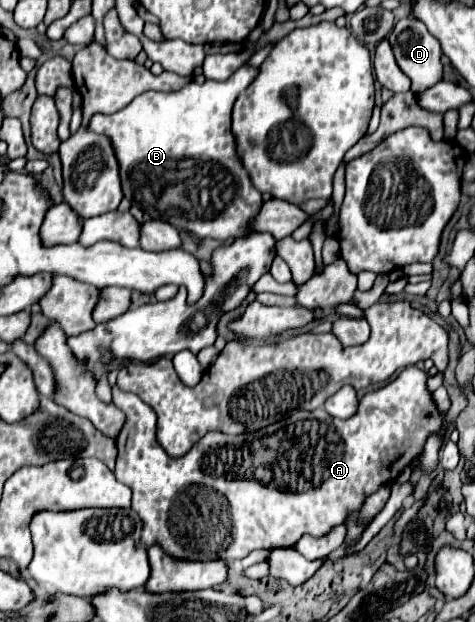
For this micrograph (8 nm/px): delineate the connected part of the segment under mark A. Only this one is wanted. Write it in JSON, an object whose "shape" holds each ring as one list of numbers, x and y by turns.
{"shape":[[409,366,387,386,365,394,359,400,357,412,347,420,331,418,321,408,311,412,297,410,281,422,253,434,233,436,209,432,181,458,167,456,157,442,155,412,141,402,141,398,113,384,113,404,127,414,125,428,117,438,119,458,115,476,133,490,131,508,143,520,143,544,149,548,157,542,169,556,183,560,239,560,257,548,291,548,305,534,313,538,325,536,343,522,347,510,361,508,365,498,373,494,379,484,397,478,399,472,423,452,423,444,431,432,447,428,445,416,437,410,425,380,427,372]]}

